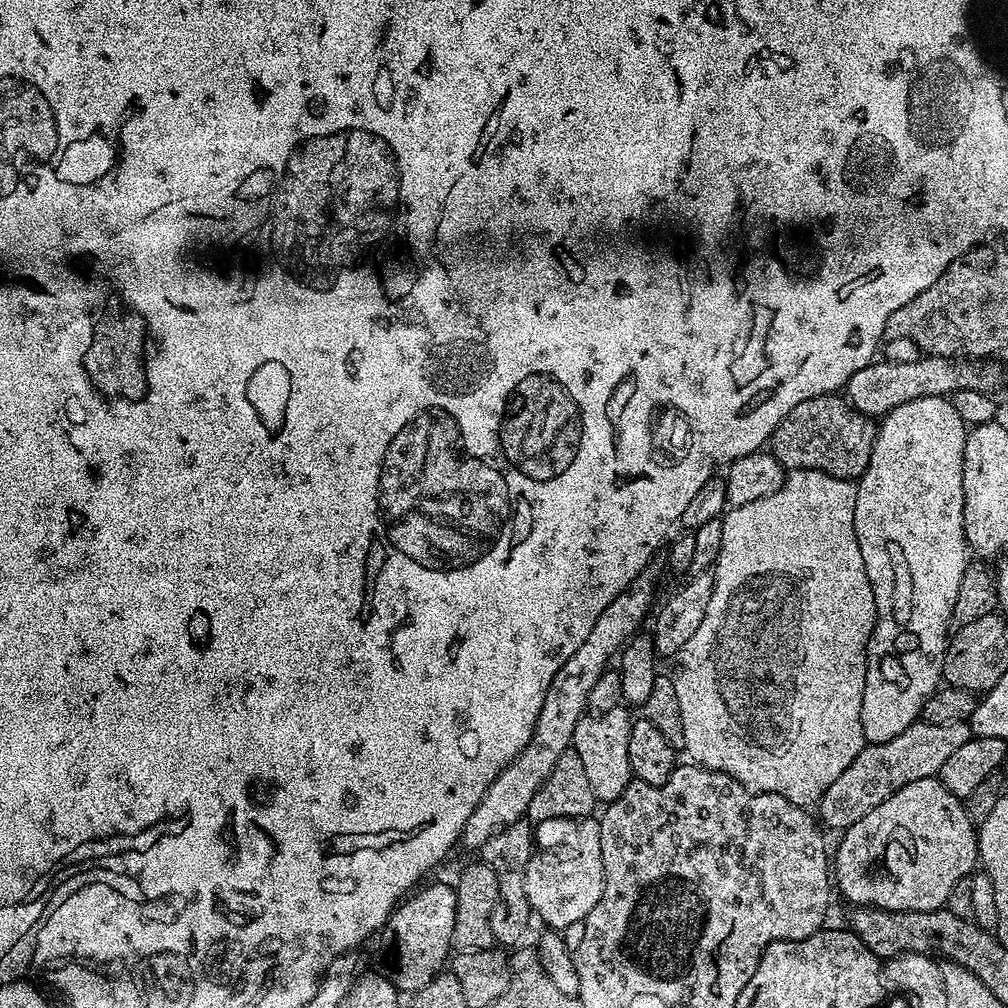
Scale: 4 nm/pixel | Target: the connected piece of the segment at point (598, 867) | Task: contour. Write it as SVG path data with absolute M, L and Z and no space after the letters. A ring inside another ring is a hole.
M572 822L563 825L565 836L560 844L548 848L544 853L539 853L538 858L533 858L526 866L526 898L530 902L533 913L545 920L547 927L552 930L565 930L571 924L579 925L598 906L598 898L602 898L604 889L604 867L602 866L602 846L600 834L595 823L584 828L584 836L576 837L577 825Z

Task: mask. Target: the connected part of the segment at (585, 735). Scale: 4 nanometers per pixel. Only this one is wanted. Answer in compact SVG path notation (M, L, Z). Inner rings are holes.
M617 706L599 714L585 714L581 716L572 735L572 748L578 758L582 758L582 767L586 769L590 786L600 802L618 799L622 790L626 790L626 786L634 779L628 757L633 717L628 716L627 711L627 707Z

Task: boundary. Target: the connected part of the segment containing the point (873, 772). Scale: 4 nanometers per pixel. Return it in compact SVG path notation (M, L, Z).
M963 720L941 724L917 722L902 730L898 738L890 738L890 742L865 743L860 753L852 757L850 766L846 766L842 775L834 778L834 782L830 782L827 790L820 795L819 823L825 829L843 830L854 826L858 818L870 814L878 802L886 802L886 798L902 790L902 786L910 786L910 782L918 782L922 778L939 777L946 758L950 758L950 754L956 753L961 746L966 746L972 737L971 727Z

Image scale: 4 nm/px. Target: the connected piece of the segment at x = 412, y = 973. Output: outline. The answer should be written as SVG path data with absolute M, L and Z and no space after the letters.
M451 883L428 884L421 892L413 891L388 917L382 929L384 936L384 964L390 983L400 994L411 994L426 986L432 979L445 971L446 961L453 951L454 910L456 909L456 890Z

